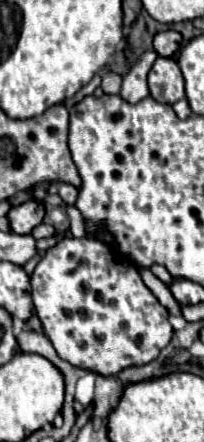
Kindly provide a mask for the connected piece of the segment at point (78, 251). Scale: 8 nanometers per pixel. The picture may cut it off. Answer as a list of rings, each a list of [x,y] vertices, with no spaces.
[[[64,237],[45,252],[32,273],[30,283],[34,309],[42,321],[44,333],[52,341],[56,353],[80,369],[116,375],[124,367],[150,363],[156,359],[160,349],[170,343],[172,327],[168,323],[166,307],[162,307],[152,291],[142,283],[136,265],[96,237]]]

